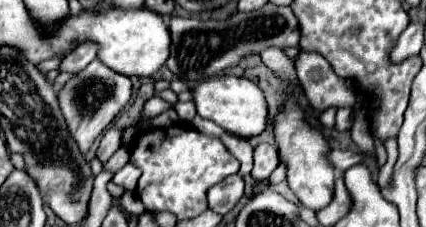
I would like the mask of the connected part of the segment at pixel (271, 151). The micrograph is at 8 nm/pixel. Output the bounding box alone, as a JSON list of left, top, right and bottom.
[253,144,279,182]

